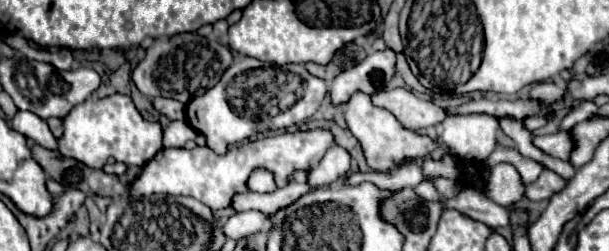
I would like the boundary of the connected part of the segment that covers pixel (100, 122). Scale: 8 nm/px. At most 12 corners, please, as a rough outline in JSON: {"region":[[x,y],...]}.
{"region":[[113,94],[75,106],[59,152],[89,168],[143,166],[161,124]]}

